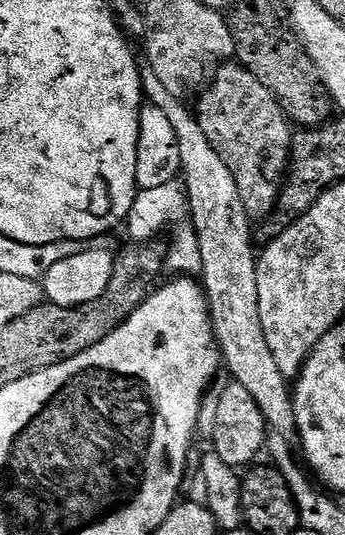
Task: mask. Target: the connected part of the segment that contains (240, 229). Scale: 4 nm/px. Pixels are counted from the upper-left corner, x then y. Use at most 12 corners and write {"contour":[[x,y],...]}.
{"contour":[[142,64],[180,144],[200,285],[224,370],[296,430],[264,340],[252,219],[193,113]]}

